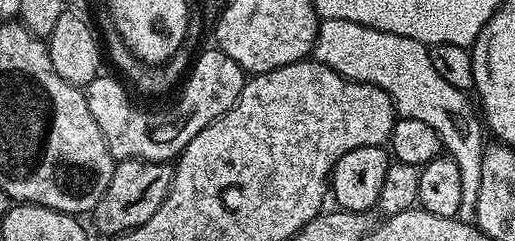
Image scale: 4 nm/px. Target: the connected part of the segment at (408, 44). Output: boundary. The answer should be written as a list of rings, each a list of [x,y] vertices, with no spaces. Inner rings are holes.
[[[327,18],[318,25],[312,57],[353,82],[366,82],[383,88],[383,92],[391,96],[400,117],[423,120],[423,124],[435,128],[441,137],[444,153],[453,158],[455,164],[459,164],[463,180],[462,211],[475,210],[479,199],[480,165],[483,164],[487,145],[483,122],[474,103],[473,106],[469,103],[470,95],[447,84],[447,80],[441,79],[435,68],[431,68],[431,56],[426,43],[367,28],[361,21]]]

